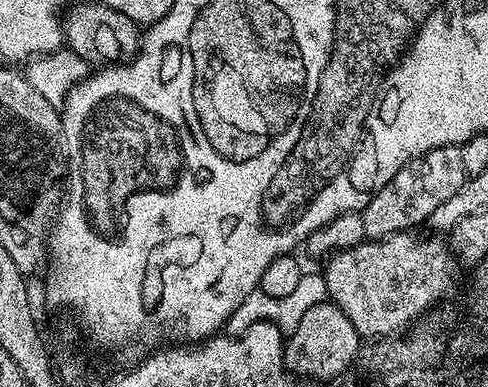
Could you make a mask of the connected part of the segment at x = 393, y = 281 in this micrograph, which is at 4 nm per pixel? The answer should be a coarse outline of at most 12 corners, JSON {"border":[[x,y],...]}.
{"border":[[403,232],[325,259],[329,301],[366,340],[450,290],[452,255]]}

